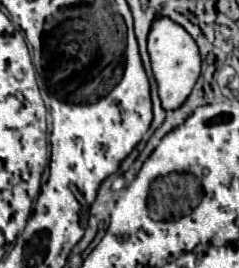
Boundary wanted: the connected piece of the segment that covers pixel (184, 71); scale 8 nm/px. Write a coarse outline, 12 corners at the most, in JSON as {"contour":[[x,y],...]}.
{"contour":[[157,18],[149,58],[163,108],[179,108],[201,70],[185,28]]}

